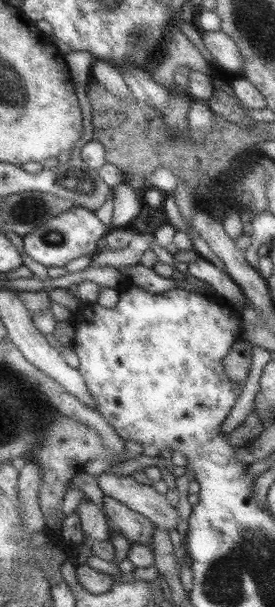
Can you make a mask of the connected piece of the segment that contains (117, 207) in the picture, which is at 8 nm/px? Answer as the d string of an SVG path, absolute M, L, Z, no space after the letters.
M125 181L113 188L115 195L112 228L127 228L138 217L145 201L143 193L146 189L134 190Z

